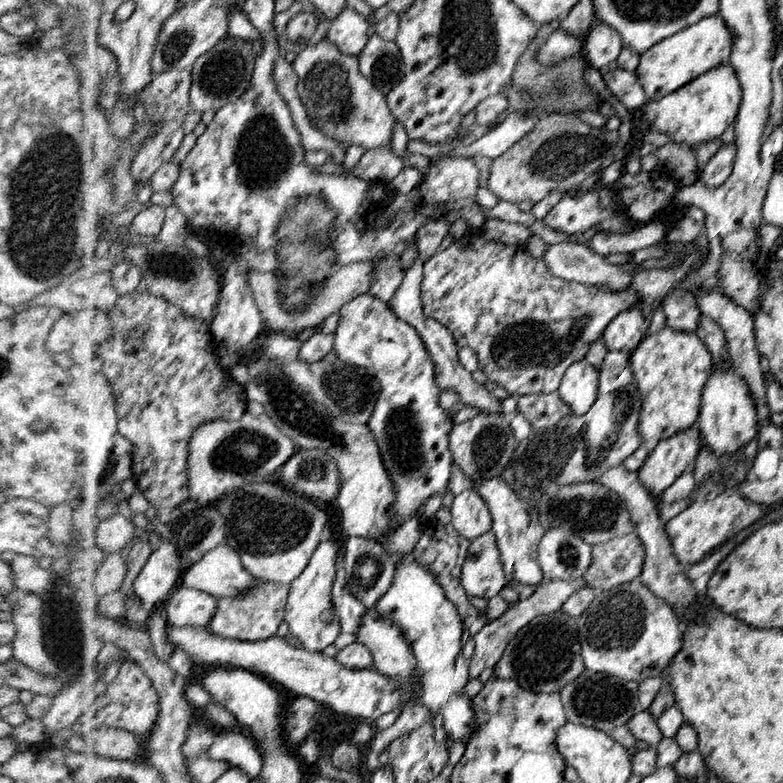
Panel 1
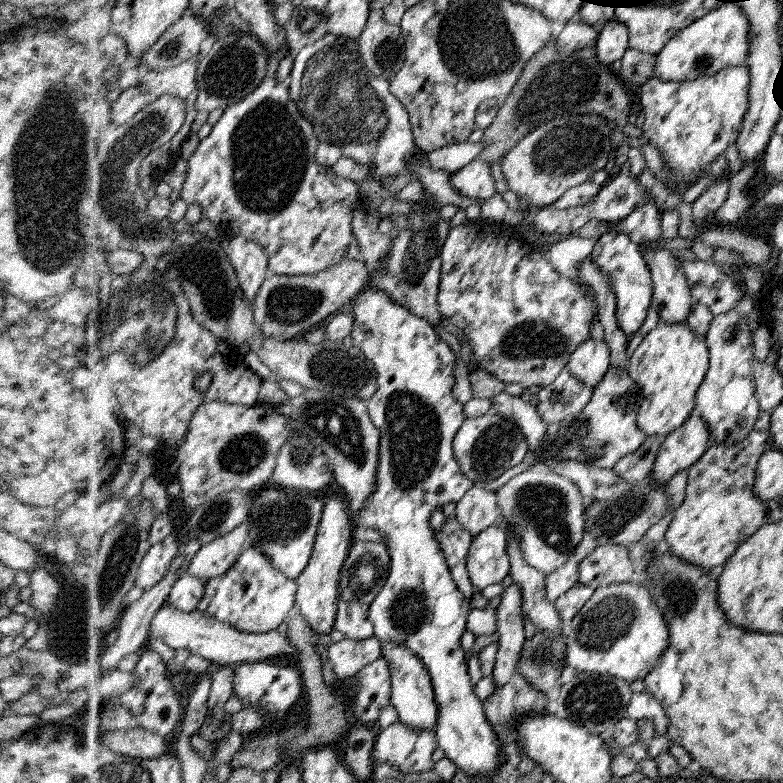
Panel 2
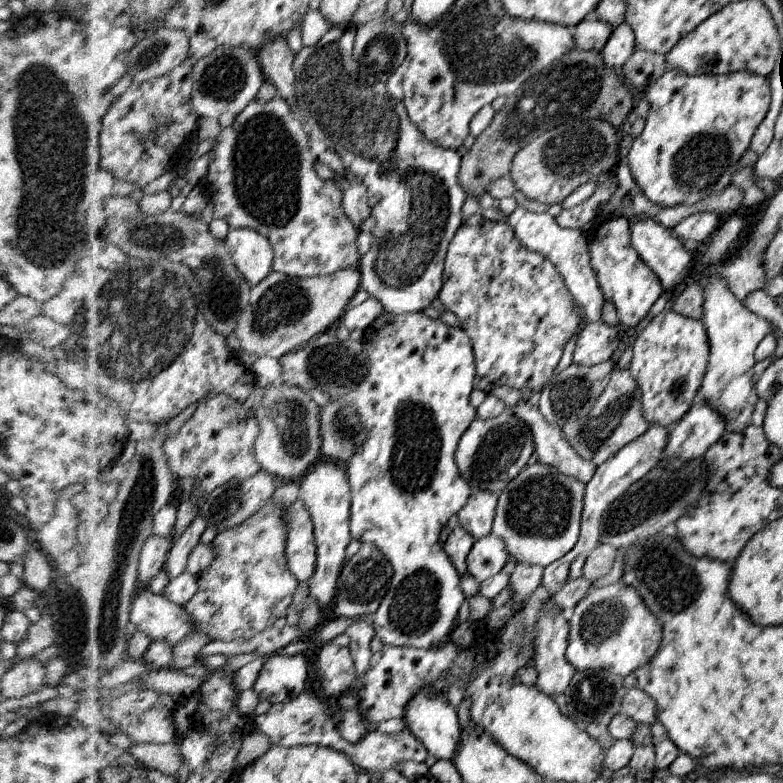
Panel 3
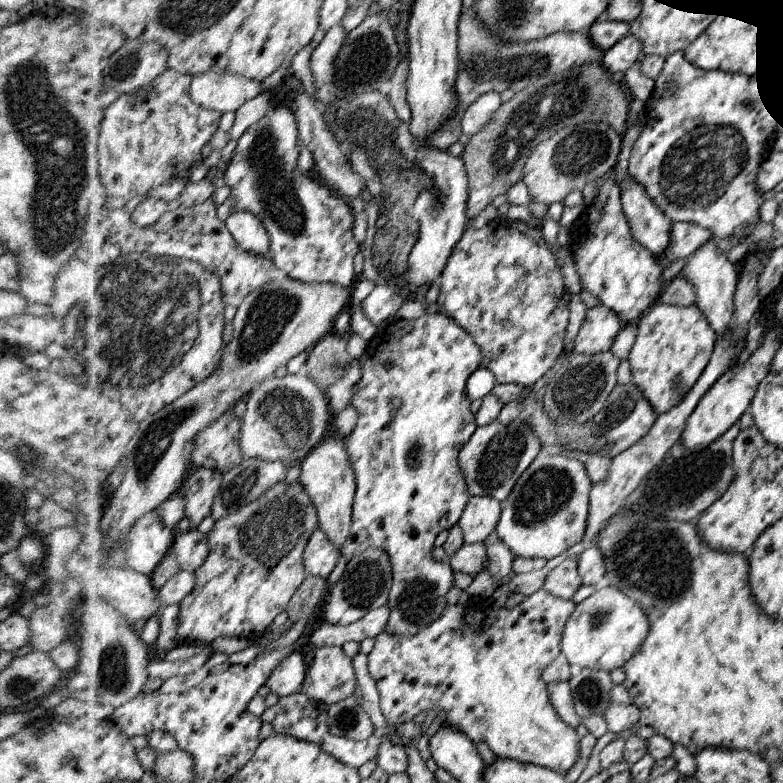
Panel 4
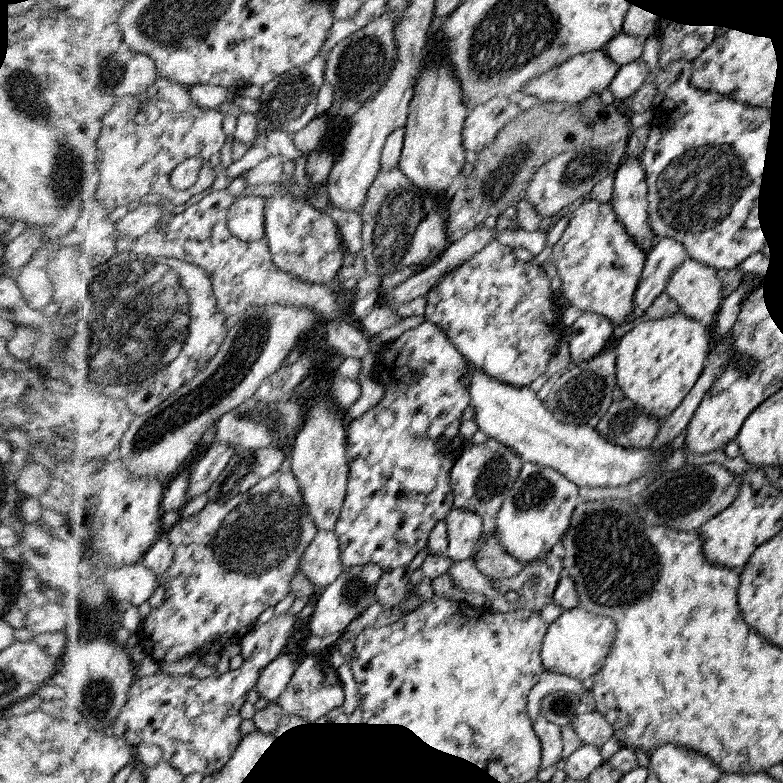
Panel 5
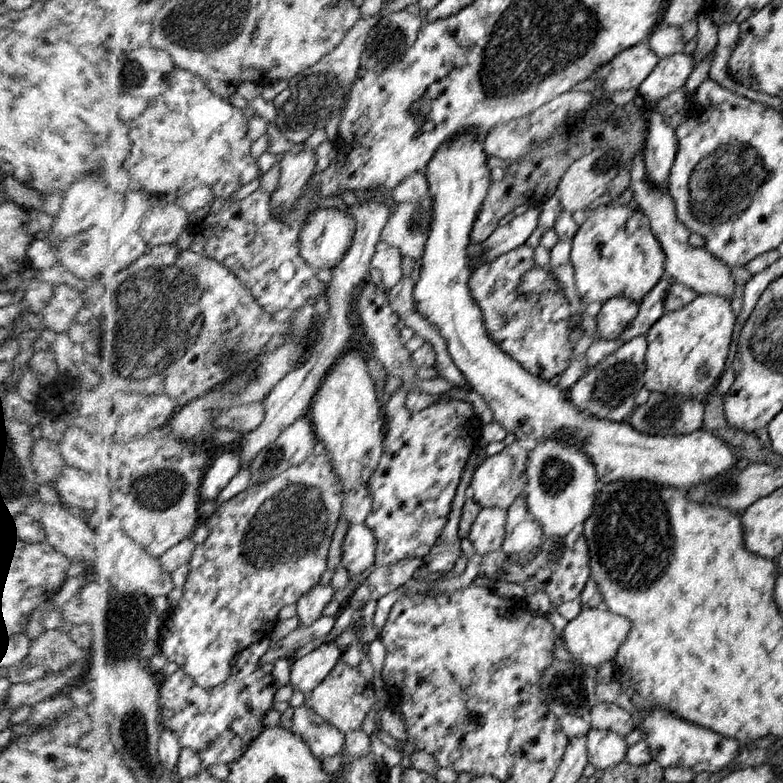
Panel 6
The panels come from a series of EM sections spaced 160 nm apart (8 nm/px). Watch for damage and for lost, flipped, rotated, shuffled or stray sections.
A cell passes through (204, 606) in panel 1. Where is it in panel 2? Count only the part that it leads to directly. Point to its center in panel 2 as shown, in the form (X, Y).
(189, 593)

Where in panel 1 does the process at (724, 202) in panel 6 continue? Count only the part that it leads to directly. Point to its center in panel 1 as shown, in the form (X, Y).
(697, 112)

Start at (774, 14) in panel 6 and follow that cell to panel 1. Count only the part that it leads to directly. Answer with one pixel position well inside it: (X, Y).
(679, 60)

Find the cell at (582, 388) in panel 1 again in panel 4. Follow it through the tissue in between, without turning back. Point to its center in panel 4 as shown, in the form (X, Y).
(601, 327)

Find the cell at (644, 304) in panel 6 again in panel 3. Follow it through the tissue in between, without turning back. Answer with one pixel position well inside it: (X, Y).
(699, 226)

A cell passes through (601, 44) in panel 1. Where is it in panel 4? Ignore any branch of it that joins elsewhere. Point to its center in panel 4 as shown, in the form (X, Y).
(621, 58)

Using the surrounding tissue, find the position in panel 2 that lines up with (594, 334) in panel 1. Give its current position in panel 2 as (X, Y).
(598, 328)

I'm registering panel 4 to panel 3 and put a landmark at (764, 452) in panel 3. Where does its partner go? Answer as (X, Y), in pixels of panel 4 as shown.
(764, 452)

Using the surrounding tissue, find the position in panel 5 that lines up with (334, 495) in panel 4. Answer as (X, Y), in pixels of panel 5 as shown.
(319, 503)

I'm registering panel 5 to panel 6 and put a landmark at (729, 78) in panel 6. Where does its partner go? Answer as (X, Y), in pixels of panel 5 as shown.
(706, 83)

